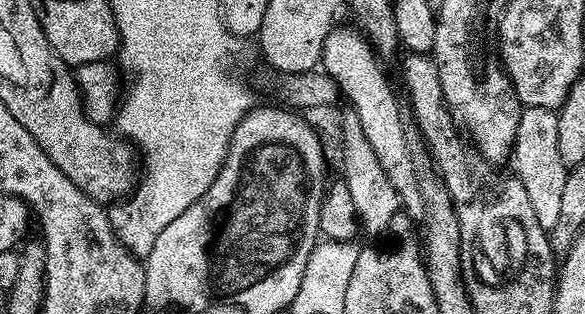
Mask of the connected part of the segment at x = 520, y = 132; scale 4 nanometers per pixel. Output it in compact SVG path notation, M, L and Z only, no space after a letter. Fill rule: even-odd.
M539 107L523 110L520 125L516 125L516 141L512 152L513 174L528 195L529 214L547 233L560 221L560 204L564 198L564 181L568 168L560 161L558 147L558 113Z

